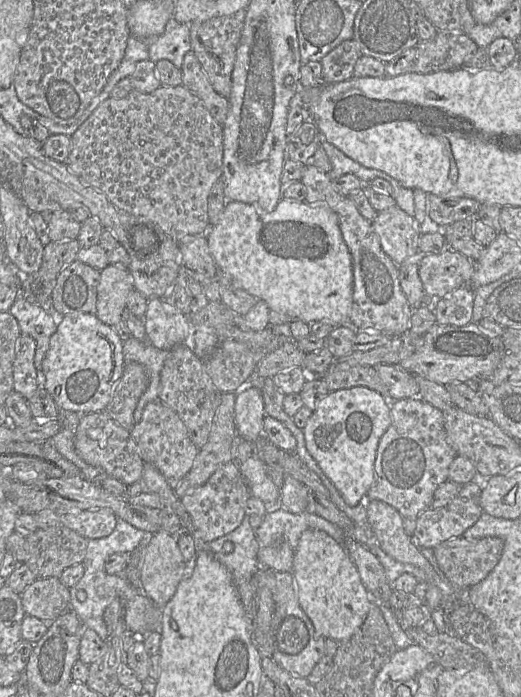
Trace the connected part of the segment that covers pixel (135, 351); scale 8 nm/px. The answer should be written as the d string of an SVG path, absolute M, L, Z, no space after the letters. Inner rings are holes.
M133 337L123 342L124 362L141 364L148 375L149 384L140 397L134 411L134 422L141 420L145 406L159 399L160 374L169 350L161 350L147 341L139 341Z

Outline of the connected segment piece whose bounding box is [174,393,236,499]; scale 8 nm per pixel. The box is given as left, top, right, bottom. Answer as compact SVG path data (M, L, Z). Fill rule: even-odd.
M236 393L222 394L208 441L198 452L188 474L174 490L177 498L181 499L188 492L205 484L220 466L232 461L231 446L236 436L235 400Z

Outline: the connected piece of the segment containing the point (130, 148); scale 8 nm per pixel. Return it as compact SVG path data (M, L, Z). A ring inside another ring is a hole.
M160 86L151 93L132 89L124 98L108 98L70 137L71 149L63 163L82 183L104 193L118 210L147 218L177 243L206 236L211 226L208 197L223 172L223 126L185 86Z

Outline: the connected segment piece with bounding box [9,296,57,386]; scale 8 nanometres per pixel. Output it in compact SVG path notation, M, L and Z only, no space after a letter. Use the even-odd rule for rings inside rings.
M18 296L9 312L16 318L21 334L32 337L36 342L34 364L39 376L39 386L44 386L42 380L42 362L49 348L50 338L57 329L51 315L51 307L40 307L27 302Z

